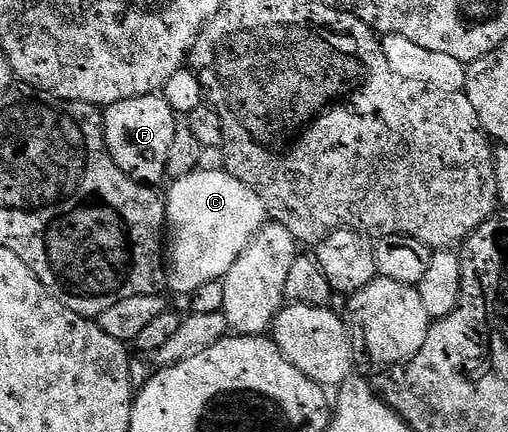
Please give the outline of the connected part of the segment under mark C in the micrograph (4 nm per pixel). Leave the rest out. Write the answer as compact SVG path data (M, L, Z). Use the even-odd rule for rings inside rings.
M199 168L186 177L179 177L173 182L170 194L165 194L166 203L166 227L168 234L168 252L164 257L166 270L166 285L174 293L191 295L213 281L221 281L226 273L240 259L244 247L257 235L268 221L266 204L240 179L236 179L231 173L218 169Z

